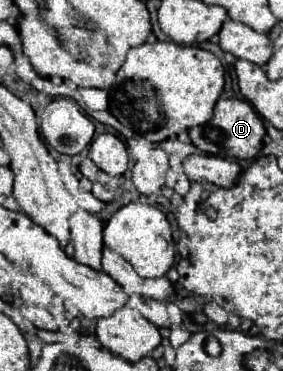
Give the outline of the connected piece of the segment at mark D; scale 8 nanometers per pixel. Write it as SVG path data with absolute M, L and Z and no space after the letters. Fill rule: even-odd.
M220 96L212 109L212 119L208 123L188 129L190 143L196 145L198 151L236 160L253 160L259 157L265 135L266 130L259 115L246 101L236 97Z

